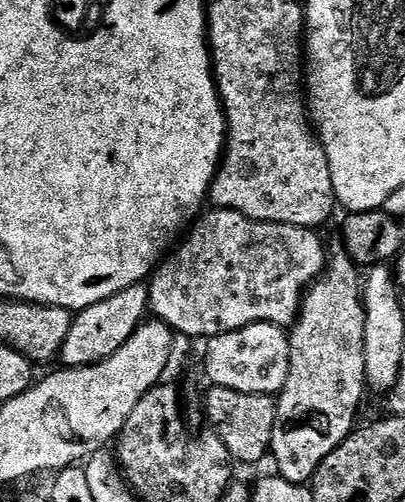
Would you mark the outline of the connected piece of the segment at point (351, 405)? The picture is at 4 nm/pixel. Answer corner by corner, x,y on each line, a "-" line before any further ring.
337,250
326,260
326,271
315,284
304,293
304,303
295,324
291,325
290,374
284,389
278,393
274,438
270,449
271,459
276,459
275,471
286,482
307,485
316,475
318,466
357,427
356,411
366,393
366,318
362,299
362,272
348,257
347,252

